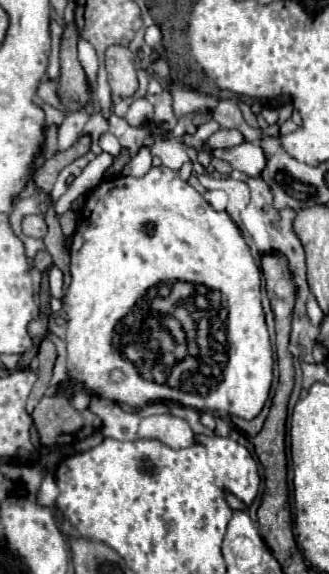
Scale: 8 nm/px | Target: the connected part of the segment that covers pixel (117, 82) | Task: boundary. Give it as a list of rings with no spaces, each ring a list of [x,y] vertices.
[[[113,45],[105,53],[105,63],[113,95],[123,99],[131,97],[139,87],[135,73],[135,55],[123,45]]]

